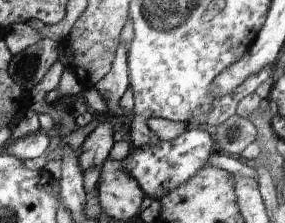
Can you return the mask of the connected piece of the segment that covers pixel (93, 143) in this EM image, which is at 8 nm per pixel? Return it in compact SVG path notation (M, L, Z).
M100 123L87 137L82 145L79 157L81 169L85 171L91 166L104 163L115 143L115 131L111 123Z

